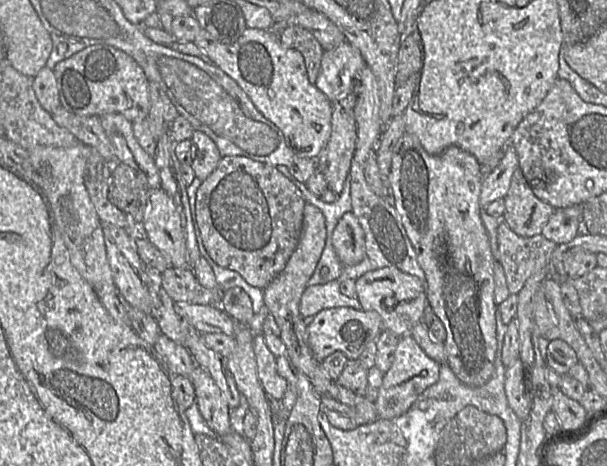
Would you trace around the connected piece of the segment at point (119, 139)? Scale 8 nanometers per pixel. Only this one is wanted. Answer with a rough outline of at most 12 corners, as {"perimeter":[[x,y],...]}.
{"perimeter":[[117,113],[99,120],[117,161],[161,188],[154,158],[138,143],[132,123]]}

